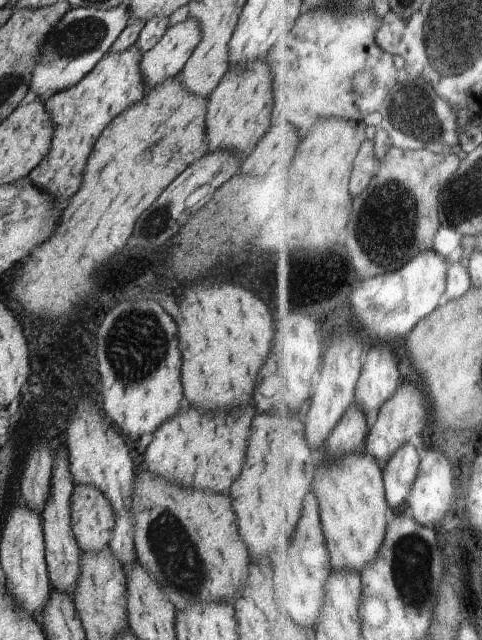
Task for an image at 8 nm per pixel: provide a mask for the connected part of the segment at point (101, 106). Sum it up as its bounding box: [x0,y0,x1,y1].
[28,45,147,206]

